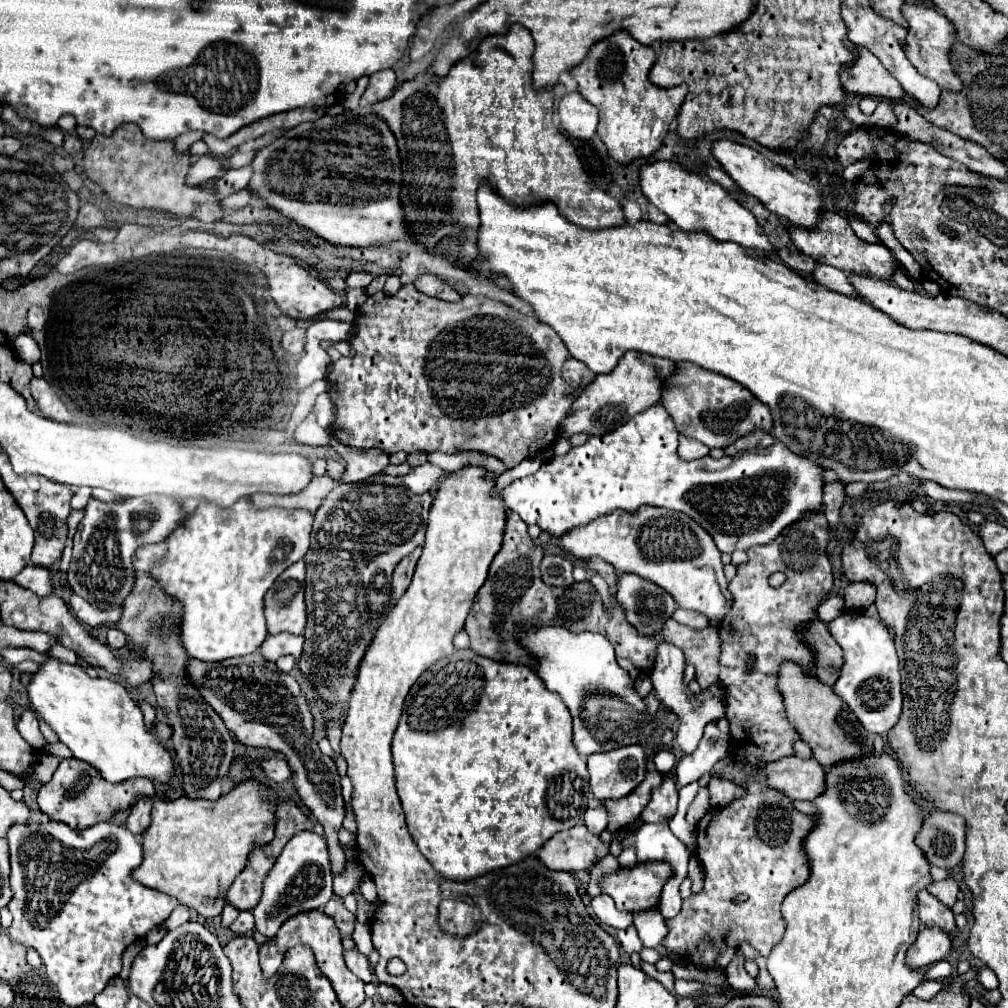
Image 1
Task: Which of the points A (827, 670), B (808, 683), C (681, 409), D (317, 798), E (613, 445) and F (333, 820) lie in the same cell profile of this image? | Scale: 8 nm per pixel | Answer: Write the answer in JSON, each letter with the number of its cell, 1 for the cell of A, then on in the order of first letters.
{"A":1,"B":2,"C":3,"D":4,"E":5,"F":4}

